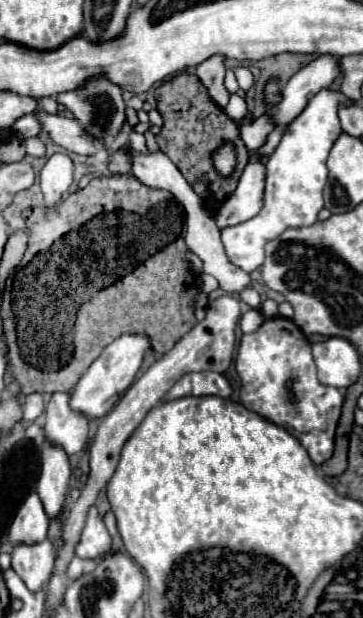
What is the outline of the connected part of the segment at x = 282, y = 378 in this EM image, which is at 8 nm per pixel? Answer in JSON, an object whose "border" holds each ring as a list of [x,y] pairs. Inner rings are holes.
{"border":[[[267,318],[255,332],[243,334],[235,358],[235,370],[241,378],[241,404],[265,420],[285,428],[309,452],[313,464],[323,464],[333,454],[333,438],[341,416],[343,392],[321,386],[311,356],[311,342],[289,318]],[[291,382],[291,392],[287,388]],[[295,398],[295,402],[291,402]]]}

